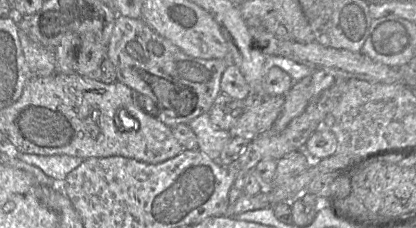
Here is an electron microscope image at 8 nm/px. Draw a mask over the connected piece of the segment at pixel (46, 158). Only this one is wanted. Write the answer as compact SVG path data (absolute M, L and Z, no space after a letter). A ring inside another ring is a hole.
M17 153L17 158L39 168L46 176L64 181L66 176L84 160L69 155L36 155Z

